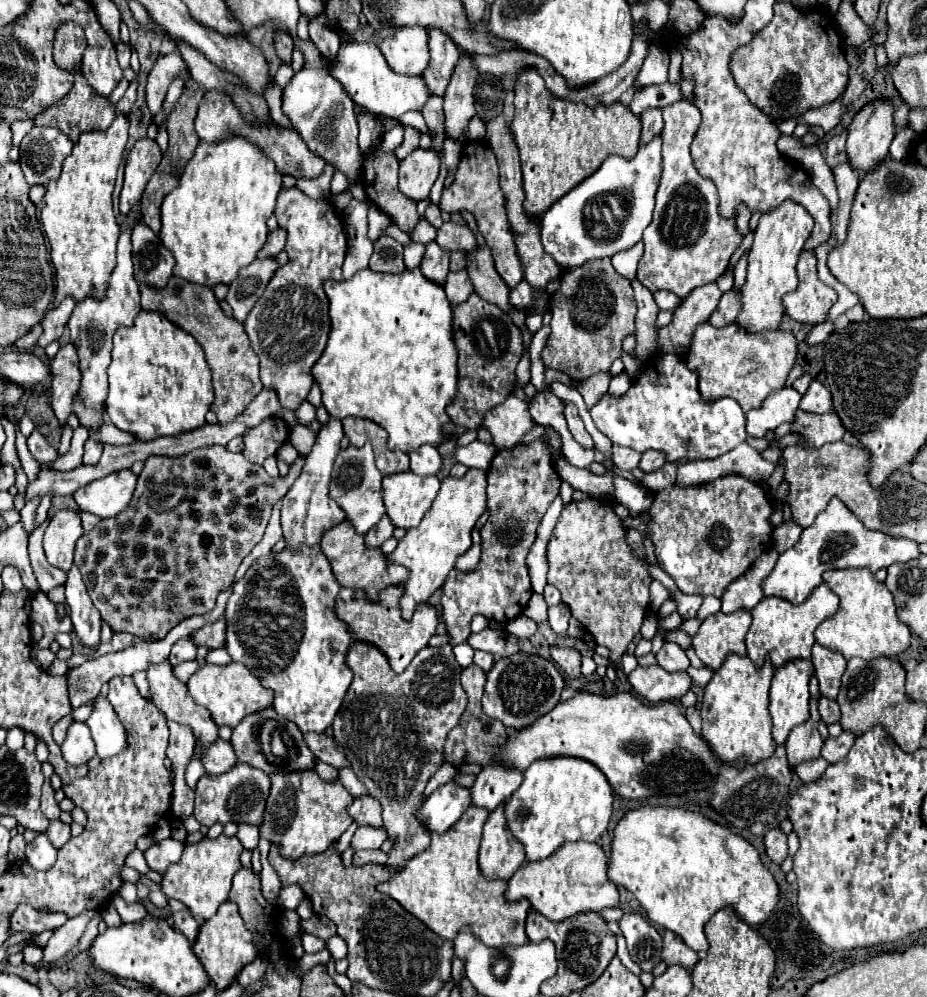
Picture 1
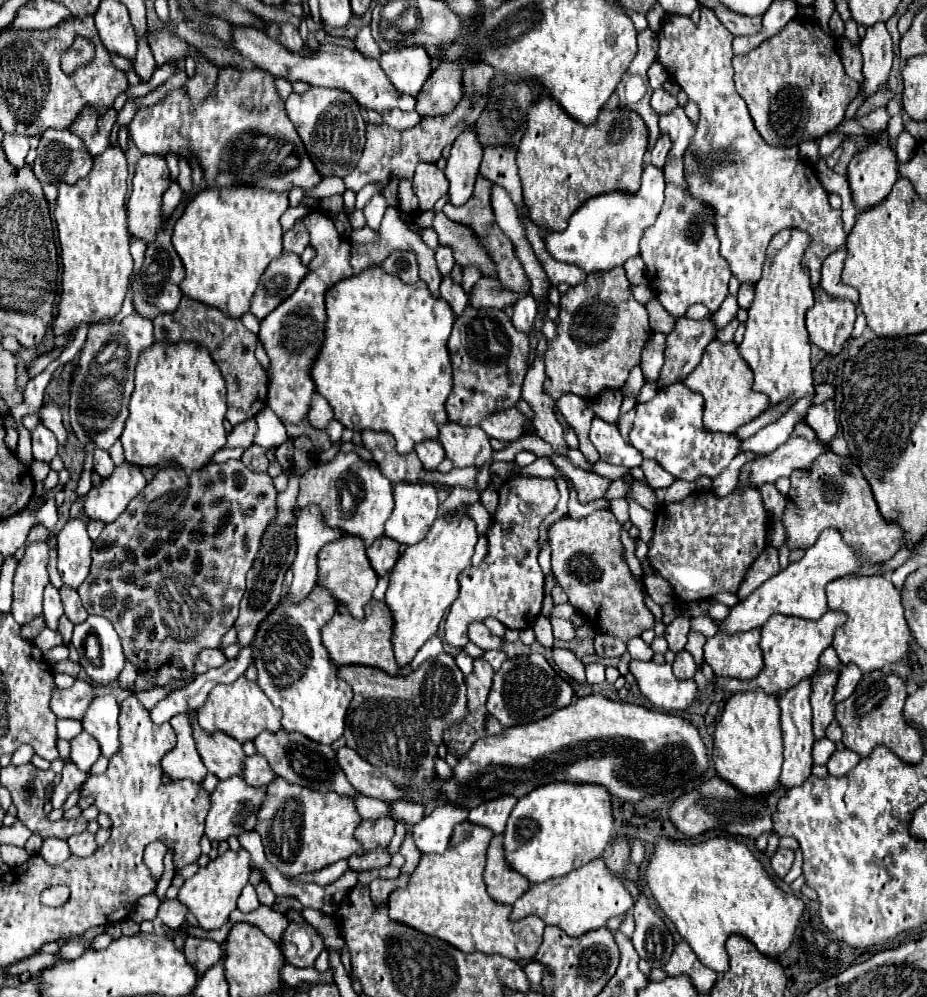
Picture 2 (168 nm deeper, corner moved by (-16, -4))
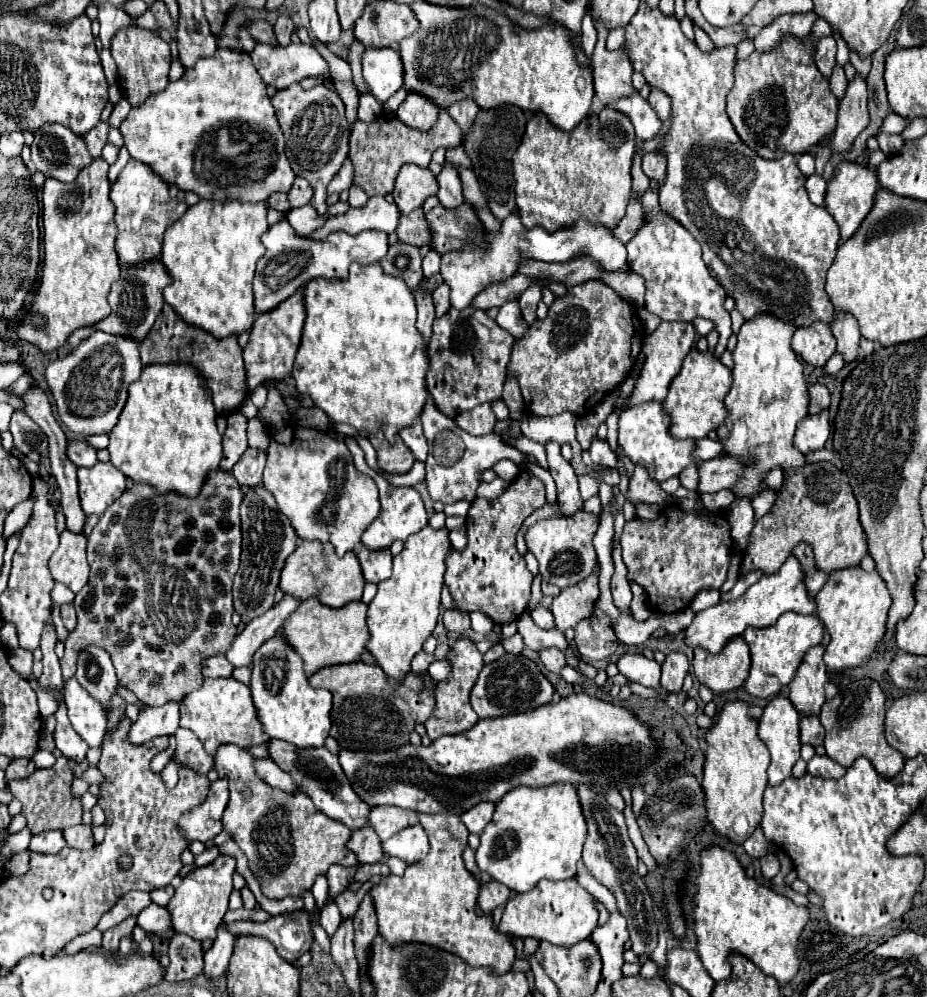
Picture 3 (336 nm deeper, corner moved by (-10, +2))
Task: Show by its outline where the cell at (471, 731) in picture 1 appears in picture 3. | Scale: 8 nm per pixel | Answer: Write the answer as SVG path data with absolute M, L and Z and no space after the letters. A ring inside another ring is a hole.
M462 637L450 651L448 659L452 661L454 669L450 673L450 677L446 681L440 681L438 683L438 689L436 689L436 709L434 713L430 715L430 719L426 721L426 731L428 731L428 737L434 741L442 735L454 735L454 733L462 733L462 731L468 731L470 727L474 727L478 723L478 715L476 711L470 707L470 691L484 667L484 659L482 659L482 653L476 649L476 645Z

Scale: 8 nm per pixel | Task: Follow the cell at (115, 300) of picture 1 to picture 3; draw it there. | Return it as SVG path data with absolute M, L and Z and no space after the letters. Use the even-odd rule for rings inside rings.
M94 331L88 339L82 339L80 345L66 355L64 359L56 359L46 369L46 381L54 395L60 421L76 435L104 435L110 433L118 421L118 415L128 397L128 385L140 377L142 361L138 359L140 343L136 339L126 339L126 335L106 335L104 331Z

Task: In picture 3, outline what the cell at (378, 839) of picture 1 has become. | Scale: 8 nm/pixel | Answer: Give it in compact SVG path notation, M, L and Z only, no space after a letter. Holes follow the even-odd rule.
M342 865L330 867L328 873L326 873L328 883L330 883L328 893L330 893L332 897L336 897L338 893L346 891L348 885L350 885L350 881L354 879L354 873L356 873L356 867L342 867Z

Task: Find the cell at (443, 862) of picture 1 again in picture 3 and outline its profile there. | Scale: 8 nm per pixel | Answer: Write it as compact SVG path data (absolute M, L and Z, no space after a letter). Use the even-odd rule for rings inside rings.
M418 815L424 825L430 851L428 855L406 867L404 875L388 875L376 883L370 893L378 913L378 929L390 945L418 941L436 945L444 951L460 955L472 967L492 967L496 973L510 971L516 961L514 937L500 933L492 925L492 913L476 913L480 881L466 869L462 853L468 847L468 831L458 815Z

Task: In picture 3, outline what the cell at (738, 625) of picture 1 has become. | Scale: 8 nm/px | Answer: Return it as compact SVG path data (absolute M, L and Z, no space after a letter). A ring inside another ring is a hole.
M742 637L730 639L718 655L694 647L692 671L696 679L708 685L714 693L724 693L740 687L750 671L750 647Z

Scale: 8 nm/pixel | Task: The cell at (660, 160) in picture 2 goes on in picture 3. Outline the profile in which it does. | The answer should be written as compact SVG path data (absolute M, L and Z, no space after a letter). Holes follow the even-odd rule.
M650 151L650 153L644 153L644 159L642 159L642 169L648 177L652 177L654 181L662 181L664 175L666 175L666 157L660 153L660 151Z

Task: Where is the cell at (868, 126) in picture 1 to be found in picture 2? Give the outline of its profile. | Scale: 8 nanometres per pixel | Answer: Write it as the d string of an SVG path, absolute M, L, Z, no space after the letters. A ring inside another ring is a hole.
M870 143L870 147L866 151L860 151L852 157L852 161L848 165L846 179L848 179L850 193L852 193L852 203L856 205L858 211L866 211L866 209L882 203L886 199L886 195L890 193L892 185L898 179L896 167L898 167L896 153L886 143Z

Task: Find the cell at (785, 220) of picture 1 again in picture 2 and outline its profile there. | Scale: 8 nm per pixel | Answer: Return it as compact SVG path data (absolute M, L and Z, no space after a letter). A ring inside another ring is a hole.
M784 229L772 239L766 251L762 279L756 283L756 297L748 311L744 341L738 347L740 357L754 373L752 389L768 395L770 407L782 401L796 403L802 397L814 397L810 341L804 325L804 315L814 305L814 293L808 273L800 269L804 249L808 249L808 233L800 233L798 229Z

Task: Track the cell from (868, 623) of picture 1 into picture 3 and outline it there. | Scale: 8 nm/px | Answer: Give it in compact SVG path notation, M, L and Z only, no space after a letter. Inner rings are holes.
M862 567L838 569L826 585L816 593L816 615L826 623L830 645L824 653L824 663L830 671L844 671L866 665L876 653L886 633L888 609L892 605L884 579L878 573L866 573Z

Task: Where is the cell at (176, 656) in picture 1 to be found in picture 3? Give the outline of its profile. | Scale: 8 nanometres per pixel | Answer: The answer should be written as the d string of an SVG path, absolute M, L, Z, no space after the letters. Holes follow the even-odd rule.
M214 655L206 661L202 661L202 675L204 677L230 677L232 665L226 661L224 655Z

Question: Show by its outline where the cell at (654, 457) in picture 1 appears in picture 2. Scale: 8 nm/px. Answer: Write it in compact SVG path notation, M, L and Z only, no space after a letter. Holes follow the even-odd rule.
M644 459L642 465L640 465L640 469L644 471L646 483L652 489L664 489L664 487L670 487L674 483L674 477L670 473L664 473L664 469L660 469L660 465L656 465L656 461Z

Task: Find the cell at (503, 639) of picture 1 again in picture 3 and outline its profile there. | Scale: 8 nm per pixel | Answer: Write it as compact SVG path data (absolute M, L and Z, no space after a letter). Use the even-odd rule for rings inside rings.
M450 609L444 613L444 627L448 631L454 631L454 633L460 633L460 635L466 635L470 631L470 615L464 613L464 611L456 611L456 609Z

